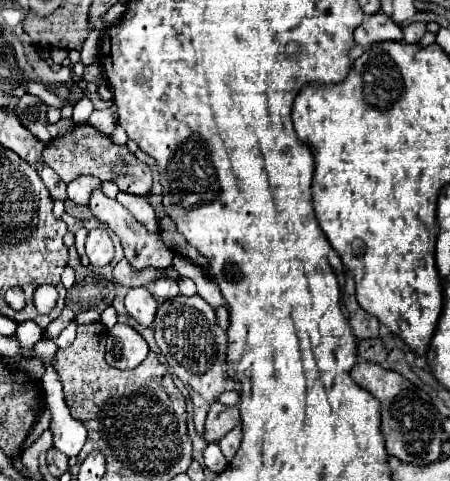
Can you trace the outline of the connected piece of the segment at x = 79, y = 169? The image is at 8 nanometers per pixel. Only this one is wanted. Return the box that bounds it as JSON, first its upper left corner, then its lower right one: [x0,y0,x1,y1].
[45,124,153,196]

